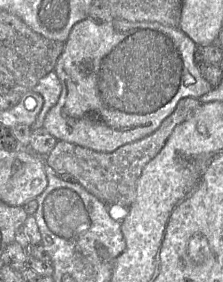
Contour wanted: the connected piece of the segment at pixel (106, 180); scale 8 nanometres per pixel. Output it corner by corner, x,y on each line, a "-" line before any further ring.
185,97
180,99
174,111
163,120
153,133
109,153
93,151
59,140
45,157
45,164
48,169
54,172
68,172
73,175
77,183
108,207
117,208
119,211
127,210
135,201
137,181
145,165
162,150
175,127
184,122
200,105
201,102
198,98

